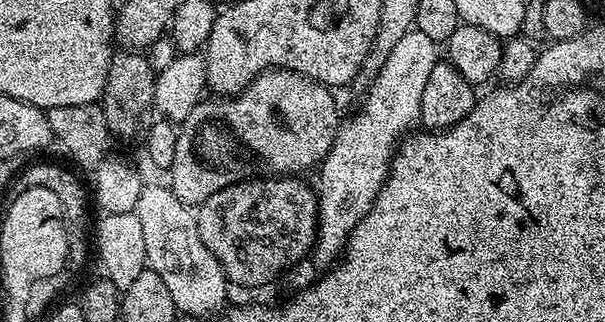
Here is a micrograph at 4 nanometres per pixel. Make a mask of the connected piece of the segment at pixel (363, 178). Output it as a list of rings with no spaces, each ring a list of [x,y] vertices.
[[[416,28],[412,30],[407,36],[403,36],[403,40],[399,40],[399,44],[395,44],[395,48],[391,48],[391,56],[387,56],[387,64],[383,64],[383,68],[379,72],[379,76],[373,85],[369,87],[367,93],[364,95],[363,101],[365,101],[365,107],[358,112],[354,118],[349,118],[340,123],[337,135],[333,141],[333,147],[330,148],[328,156],[321,161],[319,167],[319,173],[321,173],[321,186],[319,185],[319,203],[317,210],[317,240],[313,243],[313,248],[311,251],[311,259],[320,268],[328,268],[340,259],[347,240],[351,236],[351,232],[355,228],[355,224],[359,224],[359,220],[363,220],[363,216],[369,214],[369,209],[375,204],[375,200],[379,196],[379,192],[383,188],[383,184],[387,180],[389,175],[389,166],[393,163],[393,156],[397,152],[397,147],[399,145],[399,140],[404,139],[406,135],[410,133],[411,127],[409,125],[412,122],[416,123],[421,116],[421,101],[423,100],[423,87],[427,85],[427,76],[431,76],[431,68],[435,68],[435,64],[439,60],[439,43],[435,40],[431,40],[431,36],[423,36],[423,32],[419,32]]]

